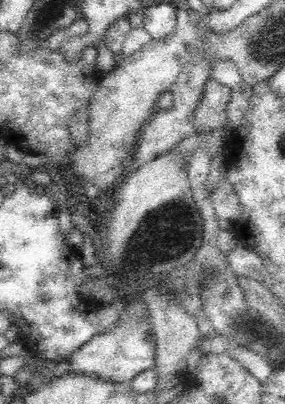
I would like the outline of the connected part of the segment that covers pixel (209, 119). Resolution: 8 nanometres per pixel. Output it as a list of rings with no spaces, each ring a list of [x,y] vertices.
[[[210,79],[193,115],[195,129],[199,132],[222,128],[226,123],[225,109],[230,99],[231,89]]]

